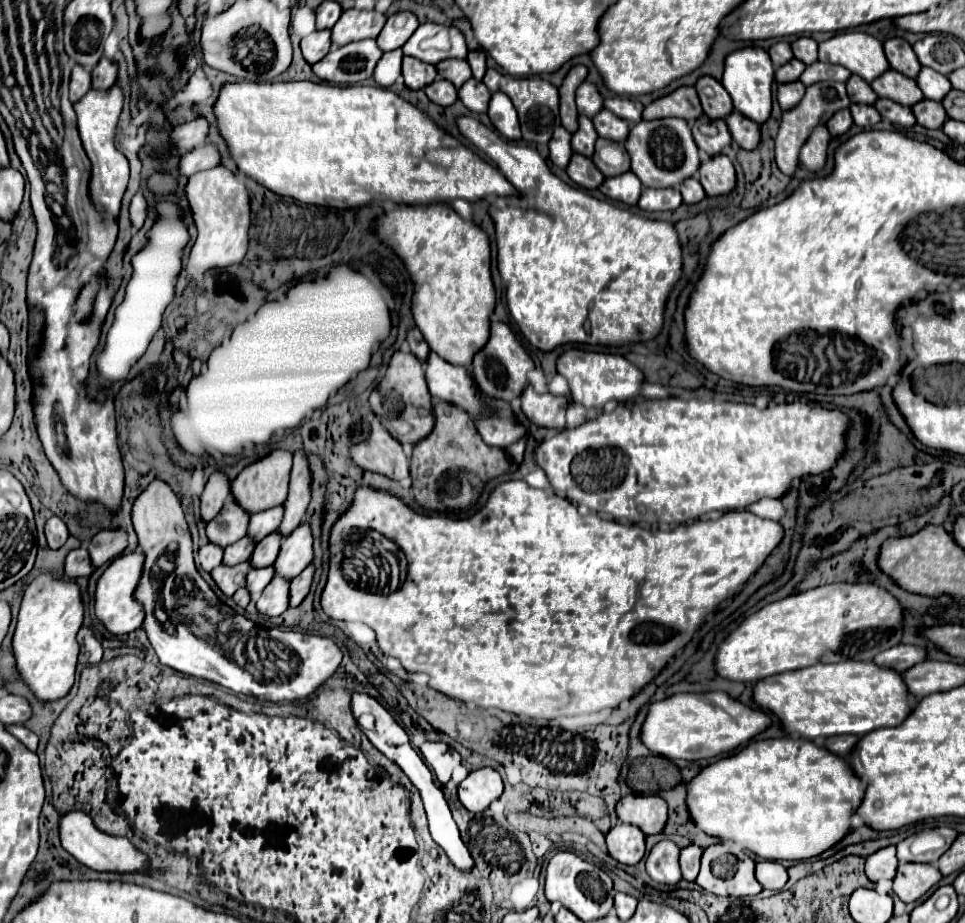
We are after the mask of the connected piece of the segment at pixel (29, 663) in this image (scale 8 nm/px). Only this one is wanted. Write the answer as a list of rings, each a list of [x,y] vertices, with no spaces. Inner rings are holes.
[[[43,573],[29,583],[19,609],[17,629],[13,635],[13,653],[23,681],[41,701],[61,699],[69,693],[75,681],[79,655],[77,633],[83,625],[83,599],[75,581]]]

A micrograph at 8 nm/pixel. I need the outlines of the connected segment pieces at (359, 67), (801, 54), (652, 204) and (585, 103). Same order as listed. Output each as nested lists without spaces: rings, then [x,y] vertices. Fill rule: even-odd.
[[[363,39],[329,51],[325,59],[313,65],[313,73],[319,79],[337,85],[359,83],[373,75],[381,55],[383,51],[377,47],[375,39]]]
[[[799,37],[797,41],[791,43],[793,55],[803,61],[805,65],[811,65],[817,61],[817,41],[811,37]]]
[[[673,187],[669,189],[643,189],[639,207],[643,211],[673,211],[683,203],[681,193]]]
[[[583,83],[577,89],[577,109],[585,117],[593,117],[603,109],[603,97],[593,83]]]

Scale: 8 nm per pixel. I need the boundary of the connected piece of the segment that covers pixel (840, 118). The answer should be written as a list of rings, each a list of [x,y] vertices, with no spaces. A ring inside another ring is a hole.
[[[843,109],[841,113],[835,113],[835,115],[827,121],[827,129],[829,129],[831,137],[839,137],[839,135],[847,133],[851,125],[853,125],[853,119],[851,119],[849,109]]]

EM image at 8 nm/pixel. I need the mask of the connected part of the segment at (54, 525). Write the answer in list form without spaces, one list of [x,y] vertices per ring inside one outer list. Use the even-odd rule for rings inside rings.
[[[51,517],[47,523],[45,523],[45,537],[47,537],[47,543],[51,549],[59,549],[67,537],[69,537],[69,531],[67,531],[67,525],[59,519],[59,517]]]

